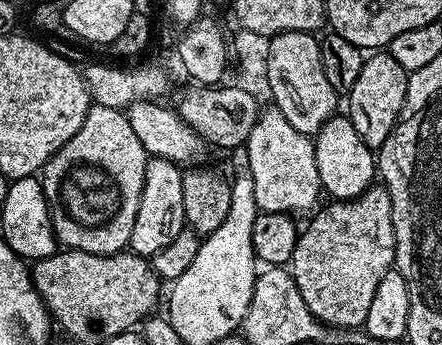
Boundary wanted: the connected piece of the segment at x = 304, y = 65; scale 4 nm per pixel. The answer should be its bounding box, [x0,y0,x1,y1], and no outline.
[267,31,339,135]

